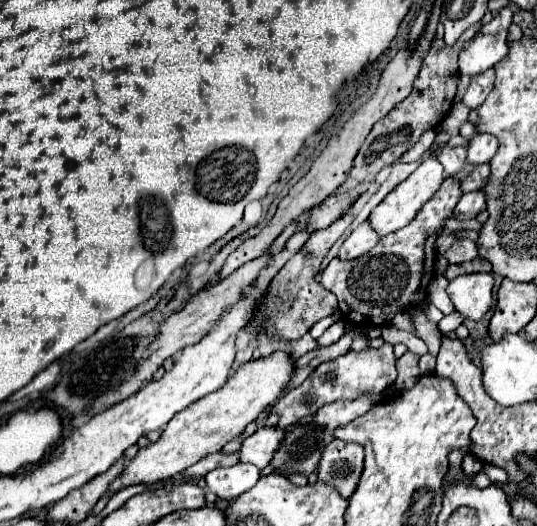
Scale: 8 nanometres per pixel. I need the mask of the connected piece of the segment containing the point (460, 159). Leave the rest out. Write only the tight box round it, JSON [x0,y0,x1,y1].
[436,143,468,177]

